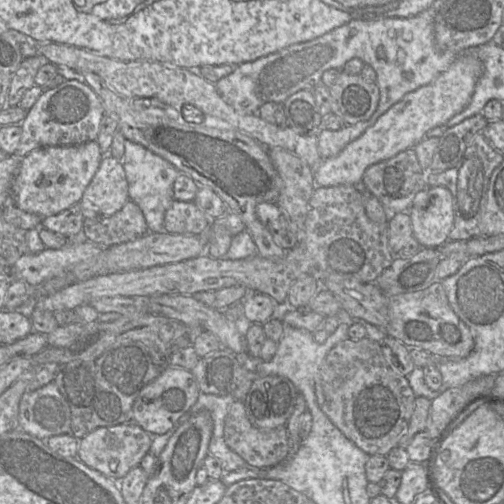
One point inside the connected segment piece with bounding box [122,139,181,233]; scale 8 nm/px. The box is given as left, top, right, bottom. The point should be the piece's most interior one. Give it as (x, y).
(150, 178)

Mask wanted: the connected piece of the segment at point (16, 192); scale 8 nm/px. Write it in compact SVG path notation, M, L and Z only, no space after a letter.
M95 141L33 150L19 162L12 184L12 203L41 218L61 213L80 202L103 156Z

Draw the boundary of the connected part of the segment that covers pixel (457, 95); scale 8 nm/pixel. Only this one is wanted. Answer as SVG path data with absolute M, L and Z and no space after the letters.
M464 53L431 83L409 92L391 106L361 136L353 140L336 156L322 159L312 169L316 187L355 185L361 187L364 172L378 162L388 160L400 152L413 149L425 134L445 124L460 113L471 101L475 85L483 73L482 62Z

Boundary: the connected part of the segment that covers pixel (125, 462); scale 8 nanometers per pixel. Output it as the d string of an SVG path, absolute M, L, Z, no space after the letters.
M133 421L100 427L79 440L77 458L86 466L118 483L131 469L140 465L150 450L152 437Z

